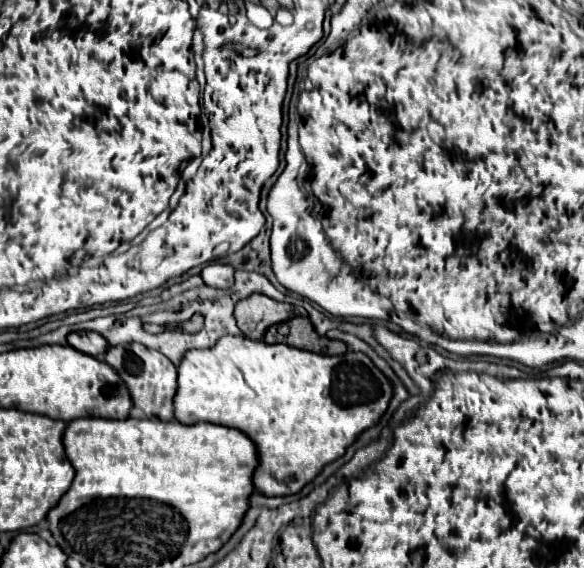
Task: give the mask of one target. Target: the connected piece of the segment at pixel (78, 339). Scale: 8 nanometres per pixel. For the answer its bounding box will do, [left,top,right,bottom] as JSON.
[67,331,109,357]

